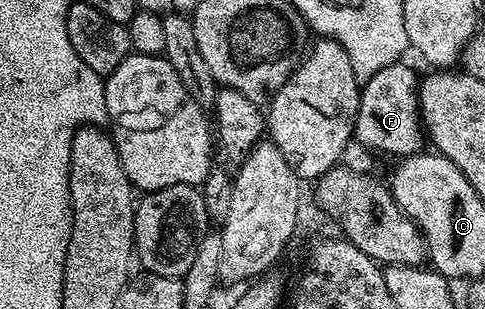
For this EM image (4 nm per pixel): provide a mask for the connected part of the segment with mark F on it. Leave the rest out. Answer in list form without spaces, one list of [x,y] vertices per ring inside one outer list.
[[[406,62],[383,66],[360,85],[361,97],[353,140],[373,152],[391,152],[396,158],[415,156],[427,148],[427,137],[421,123],[419,75]]]

